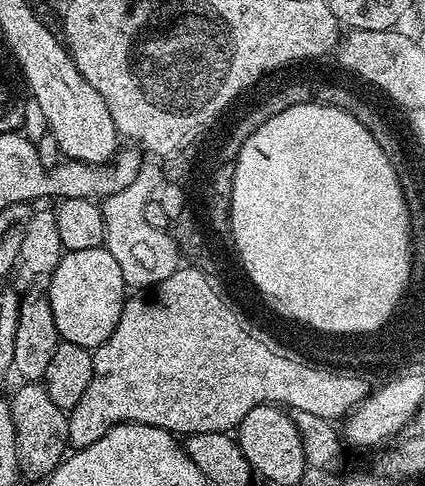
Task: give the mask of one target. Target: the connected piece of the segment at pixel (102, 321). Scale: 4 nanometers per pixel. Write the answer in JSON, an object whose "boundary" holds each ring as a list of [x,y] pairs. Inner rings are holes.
{"boundary":[[[104,245],[95,249],[65,251],[47,282],[55,329],[64,342],[96,349],[109,340],[125,308],[127,284],[115,257],[111,257]]]}

